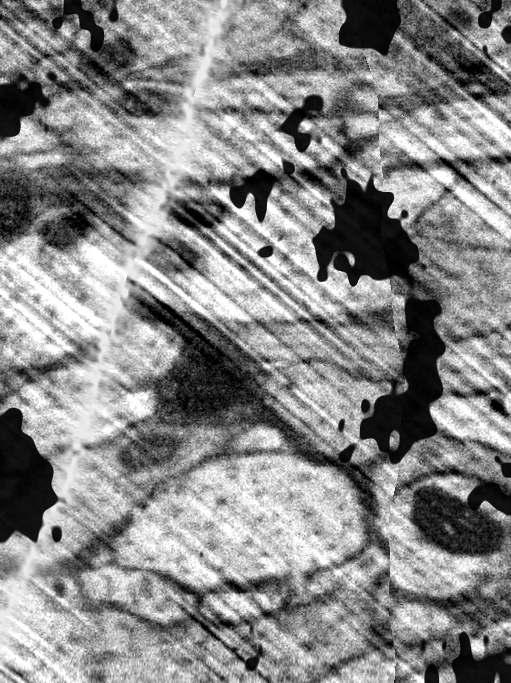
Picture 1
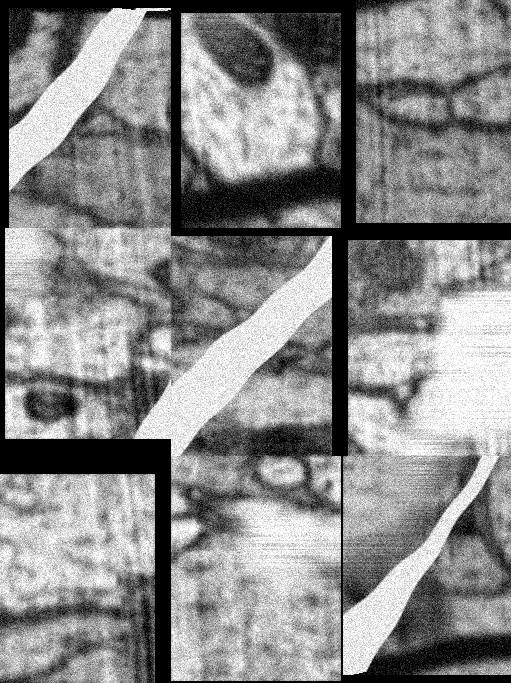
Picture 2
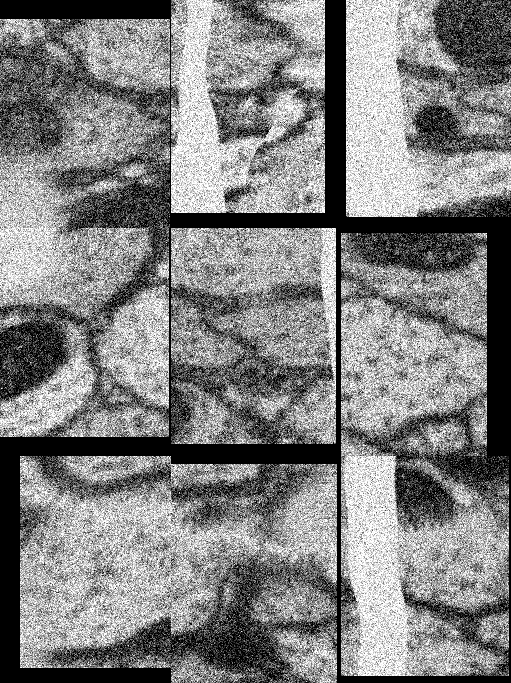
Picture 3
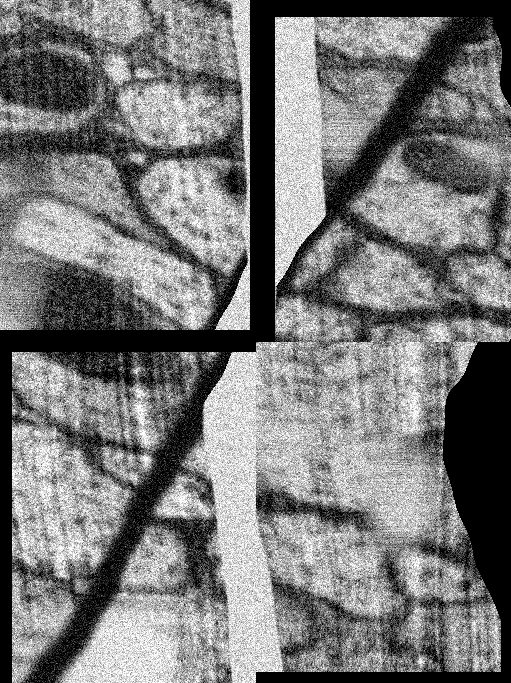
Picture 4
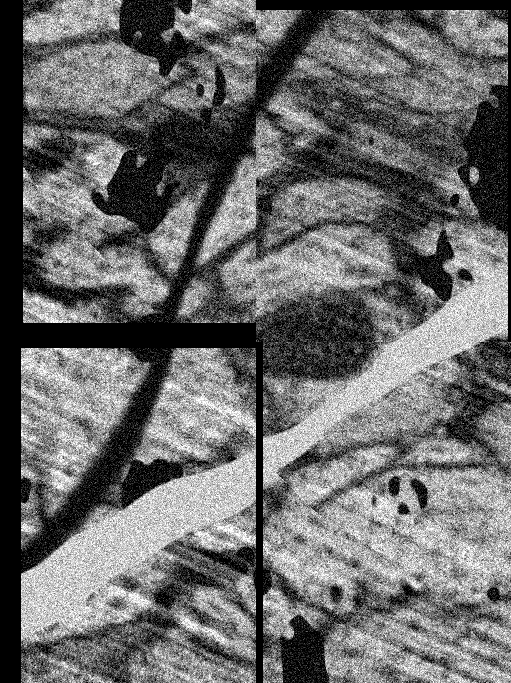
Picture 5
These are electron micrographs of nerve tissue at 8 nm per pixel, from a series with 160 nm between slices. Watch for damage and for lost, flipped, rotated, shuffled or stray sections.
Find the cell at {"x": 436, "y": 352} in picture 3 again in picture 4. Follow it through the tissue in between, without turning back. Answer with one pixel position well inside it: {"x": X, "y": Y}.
{"x": 31, "y": 493}

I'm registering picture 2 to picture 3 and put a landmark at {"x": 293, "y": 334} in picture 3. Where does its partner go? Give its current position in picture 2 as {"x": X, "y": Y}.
{"x": 126, "y": 257}

